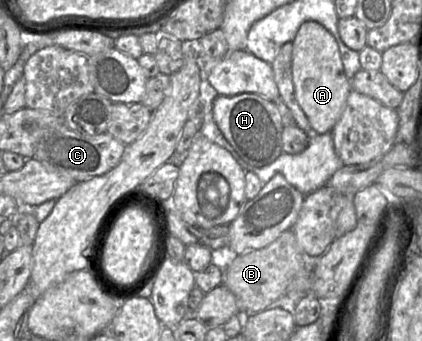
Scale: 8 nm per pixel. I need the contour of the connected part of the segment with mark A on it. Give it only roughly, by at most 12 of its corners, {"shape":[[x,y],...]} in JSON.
{"shape":[[314,21],[292,44],[295,98],[329,133],[349,93],[338,45]]}

